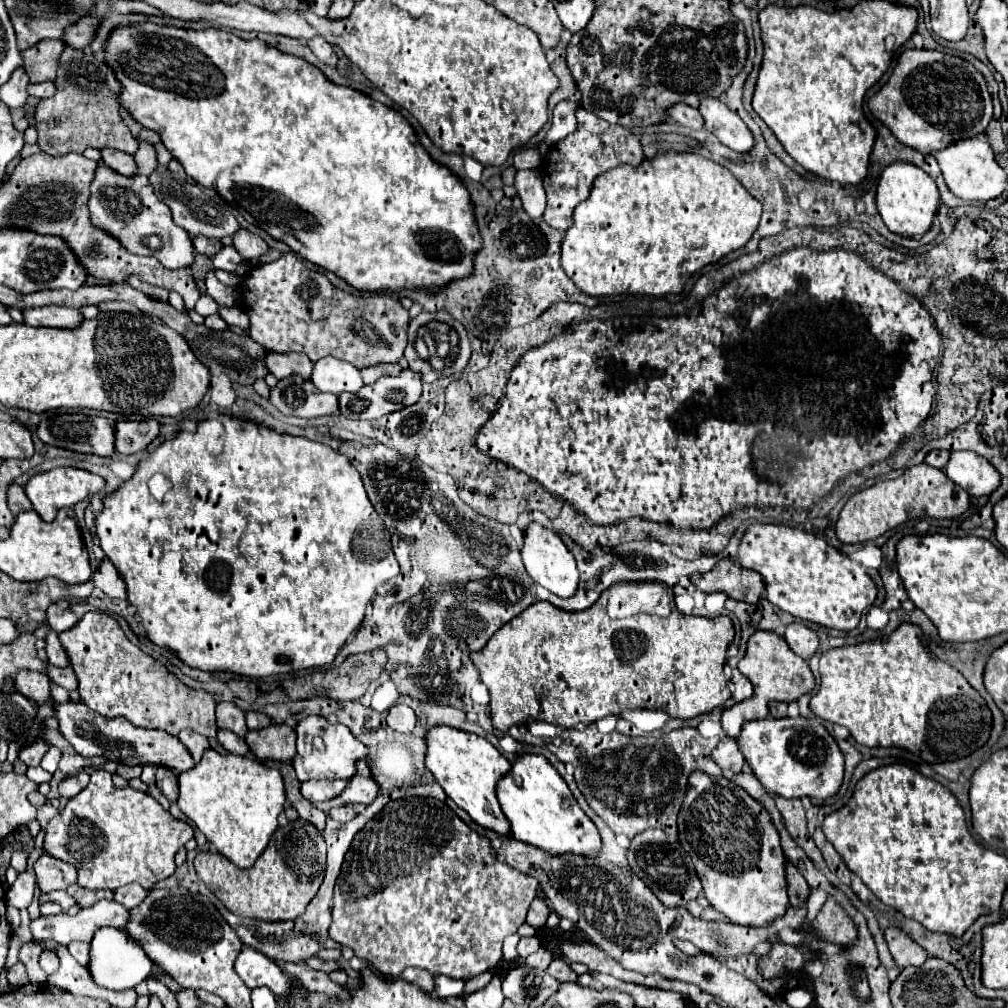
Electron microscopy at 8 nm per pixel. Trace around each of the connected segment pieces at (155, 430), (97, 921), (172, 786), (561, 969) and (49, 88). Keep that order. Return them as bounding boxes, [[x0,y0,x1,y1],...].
[[115,421,159,455],[29,901,129,945],[157,767,177,803],[547,959,577,983],[27,83,55,99]]

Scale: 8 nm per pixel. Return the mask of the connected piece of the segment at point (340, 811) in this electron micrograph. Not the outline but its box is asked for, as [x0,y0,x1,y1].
[329,805,357,821]

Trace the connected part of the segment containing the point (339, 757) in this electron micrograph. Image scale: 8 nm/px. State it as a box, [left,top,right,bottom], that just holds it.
[293,715,367,781]

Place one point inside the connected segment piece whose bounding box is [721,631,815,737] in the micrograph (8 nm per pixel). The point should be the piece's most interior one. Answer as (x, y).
(777, 674)

